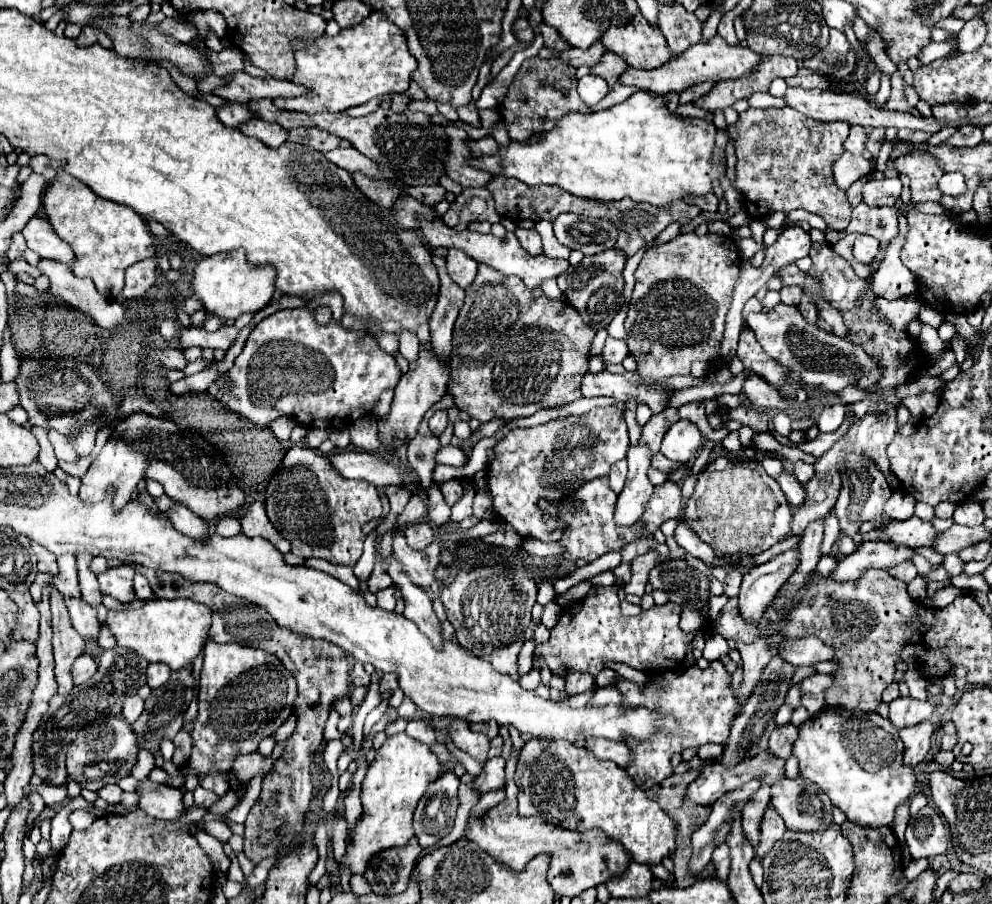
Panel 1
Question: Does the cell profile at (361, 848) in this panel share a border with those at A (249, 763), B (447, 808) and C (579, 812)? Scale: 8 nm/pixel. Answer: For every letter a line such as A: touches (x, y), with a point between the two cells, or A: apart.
A: apart
B: touches (419, 801)
C: apart

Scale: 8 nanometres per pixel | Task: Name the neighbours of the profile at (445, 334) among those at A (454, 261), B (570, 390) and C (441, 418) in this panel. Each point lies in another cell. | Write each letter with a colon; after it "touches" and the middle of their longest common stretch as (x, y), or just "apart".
A: touches (450, 278)
B: touches (453, 325)
C: apart

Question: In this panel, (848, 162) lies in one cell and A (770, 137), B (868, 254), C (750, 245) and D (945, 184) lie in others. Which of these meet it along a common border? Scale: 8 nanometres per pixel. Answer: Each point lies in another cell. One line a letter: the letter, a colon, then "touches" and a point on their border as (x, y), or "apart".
A: touches (833, 175)
B: apart
C: apart
D: apart

